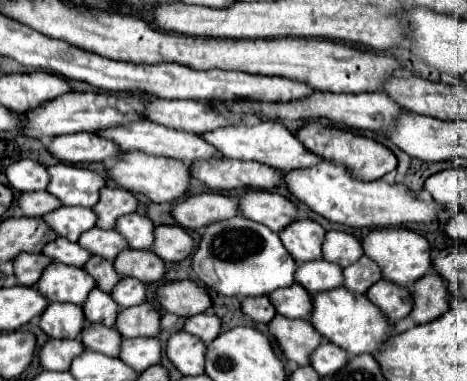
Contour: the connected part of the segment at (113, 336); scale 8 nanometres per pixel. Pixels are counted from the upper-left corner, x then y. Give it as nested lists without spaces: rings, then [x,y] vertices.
[[[86,324],[82,330],[82,344],[88,350],[102,352],[106,356],[118,356],[120,354],[120,332],[116,328],[108,328],[104,324]]]

